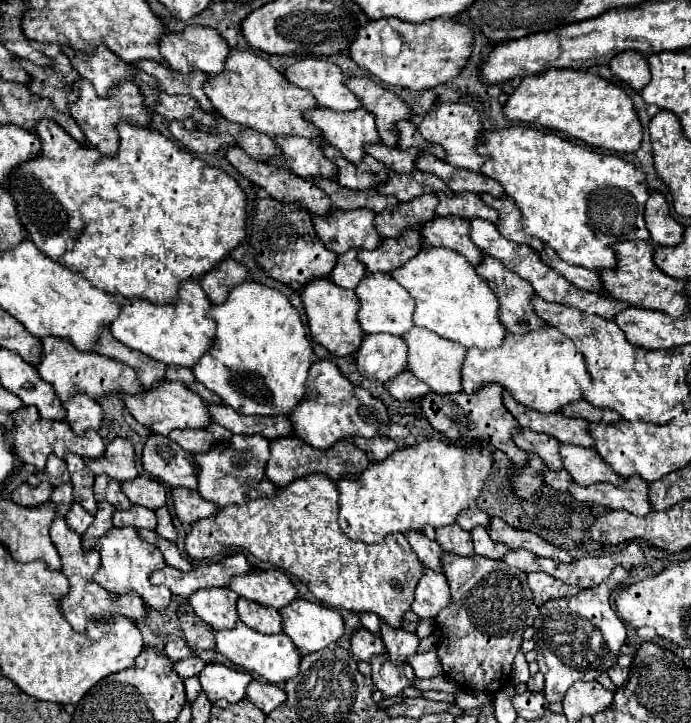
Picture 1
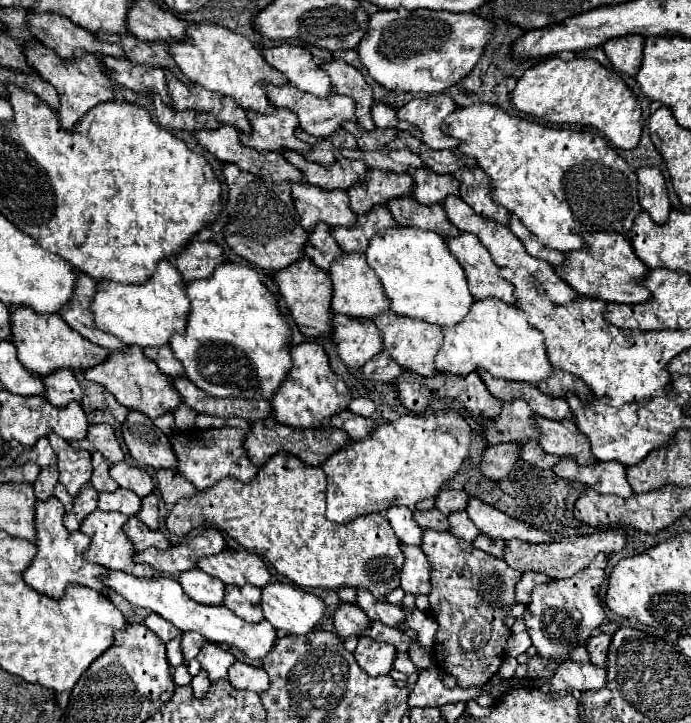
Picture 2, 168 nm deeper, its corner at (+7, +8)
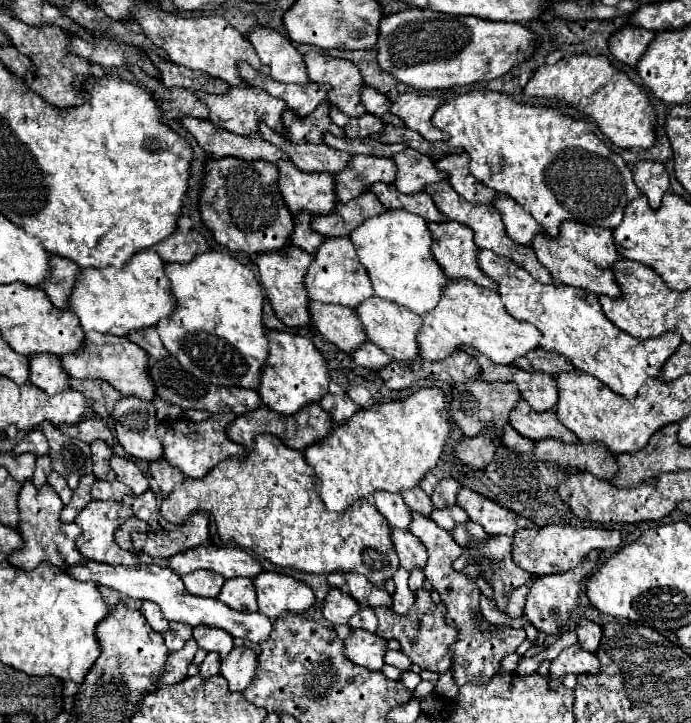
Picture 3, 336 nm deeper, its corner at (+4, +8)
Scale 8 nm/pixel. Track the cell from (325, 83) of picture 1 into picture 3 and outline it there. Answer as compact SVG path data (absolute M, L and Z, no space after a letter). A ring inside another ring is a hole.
M254 28L248 34L248 40L252 42L262 64L272 68L274 80L292 84L310 82L304 66L304 54L300 54L288 38L270 28Z

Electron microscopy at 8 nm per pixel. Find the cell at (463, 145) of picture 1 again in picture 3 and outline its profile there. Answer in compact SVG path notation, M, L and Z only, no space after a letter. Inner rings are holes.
M408 92L408 94L402 94L392 104L390 112L400 116L404 124L416 130L424 140L440 142L440 140L446 140L446 134L432 124L432 116L438 110L438 106L440 106L440 100L434 96L428 96L428 94L422 96L416 92Z

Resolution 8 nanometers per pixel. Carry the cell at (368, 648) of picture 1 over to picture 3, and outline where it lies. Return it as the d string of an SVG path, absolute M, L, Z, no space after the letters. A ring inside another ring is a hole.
M330 588L326 600L324 600L324 606L322 606L322 612L324 612L324 618L336 626L336 624L348 624L348 620L360 610L360 604L356 604L356 600L352 600L350 594L344 594L342 590L338 588Z

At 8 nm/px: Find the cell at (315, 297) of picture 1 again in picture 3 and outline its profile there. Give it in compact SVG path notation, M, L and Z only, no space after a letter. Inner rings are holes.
M292 246L284 256L276 256L276 252L268 252L268 256L258 256L256 266L260 270L260 284L266 290L266 296L278 316L286 326L290 328L304 328L310 324L310 298L304 284L304 276L308 272L308 266L312 264L314 256Z

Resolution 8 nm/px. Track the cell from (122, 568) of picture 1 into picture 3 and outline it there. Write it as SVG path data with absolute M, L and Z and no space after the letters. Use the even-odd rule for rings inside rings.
M92 500L78 516L76 516L76 524L82 528L82 536L76 542L80 554L88 560L94 562L104 562L104 564L122 564L122 566L132 566L138 568L140 560L134 552L126 552L122 550L116 542L114 542L114 532L128 520L132 518L132 510L120 502L104 502L104 500Z

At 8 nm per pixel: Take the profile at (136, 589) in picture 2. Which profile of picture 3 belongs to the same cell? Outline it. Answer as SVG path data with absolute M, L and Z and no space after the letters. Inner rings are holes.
M88 560L88 564L78 566L78 568L68 568L68 574L76 580L92 580L98 586L108 586L118 590L124 598L134 598L134 600L150 600L154 604L160 606L162 614L166 620L170 622L184 622L192 628L196 626L210 626L210 628L222 628L226 630L230 636L238 636L244 638L246 642L254 642L254 644L262 644L264 640L268 640L270 632L272 632L272 622L266 616L260 616L260 612L254 614L240 614L228 606L224 606L220 600L204 600L200 596L192 596L190 592L186 592L182 588L182 578L170 570L170 568L162 568L158 564L142 564L138 568L128 568L128 566L108 566L108 564L100 564L94 560Z

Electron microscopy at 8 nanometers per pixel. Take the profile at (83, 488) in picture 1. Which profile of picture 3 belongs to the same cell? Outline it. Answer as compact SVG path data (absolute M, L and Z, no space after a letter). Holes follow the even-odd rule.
M42 424L42 432L50 444L50 458L52 468L64 476L68 486L74 490L82 476L92 472L92 458L90 458L90 444L74 440L62 434L52 424Z

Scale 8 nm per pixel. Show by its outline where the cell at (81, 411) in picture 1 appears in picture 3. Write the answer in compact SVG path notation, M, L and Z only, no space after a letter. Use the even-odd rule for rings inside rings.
M32 356L30 358L30 384L46 394L70 390L70 376L64 372L58 356Z

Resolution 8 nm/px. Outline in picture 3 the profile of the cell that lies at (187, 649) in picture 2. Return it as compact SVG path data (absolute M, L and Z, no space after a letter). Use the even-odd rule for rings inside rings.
M190 638L180 652L172 652L168 656L168 662L166 662L166 672L160 678L160 686L164 686L164 684L176 684L178 680L184 680L186 678L186 670L188 670L188 666L194 660L196 650L198 650L196 640Z

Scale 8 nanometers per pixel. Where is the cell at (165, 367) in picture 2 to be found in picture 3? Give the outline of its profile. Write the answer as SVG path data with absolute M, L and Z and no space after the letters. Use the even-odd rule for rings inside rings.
M148 330L148 332L132 332L130 340L134 344L138 344L140 348L144 348L154 360L164 360L168 354L166 354L166 348L158 336L156 330Z

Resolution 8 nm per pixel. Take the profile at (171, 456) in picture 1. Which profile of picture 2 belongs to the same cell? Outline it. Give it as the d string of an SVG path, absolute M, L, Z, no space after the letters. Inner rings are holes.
M129 410L125 422L121 424L121 432L129 454L139 464L153 466L155 470L177 466L169 438L145 414Z

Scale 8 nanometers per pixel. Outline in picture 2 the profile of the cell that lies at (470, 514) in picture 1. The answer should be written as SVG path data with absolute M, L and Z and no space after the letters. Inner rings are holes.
M443 488L443 490L437 494L437 498L435 498L435 508L447 516L447 514L465 510L467 500L469 500L469 496L467 496L463 490Z

